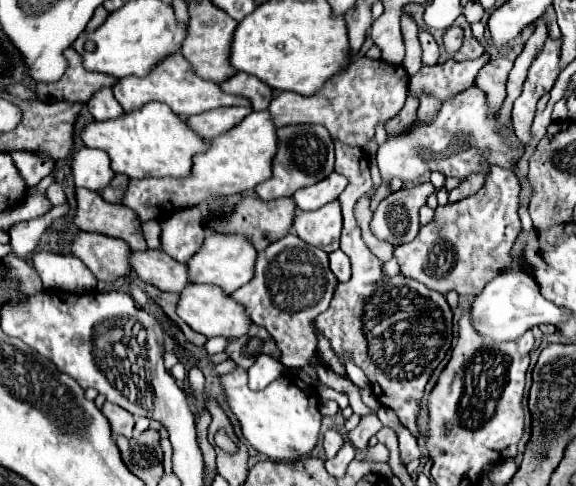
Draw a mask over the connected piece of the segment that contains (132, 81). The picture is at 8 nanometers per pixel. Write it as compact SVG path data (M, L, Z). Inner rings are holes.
M173 54L173 56L165 58L165 62L157 64L157 68L153 68L153 72L145 78L137 78L137 76L121 78L117 82L117 86L113 86L113 94L125 112L137 110L137 108L145 106L147 102L157 100L157 102L165 102L167 106L171 106L171 110L181 118L189 118L193 114L201 114L201 112L207 112L207 110L213 110L219 106L249 106L247 98L225 94L219 88L219 84L199 78L193 72L191 64L181 54Z

